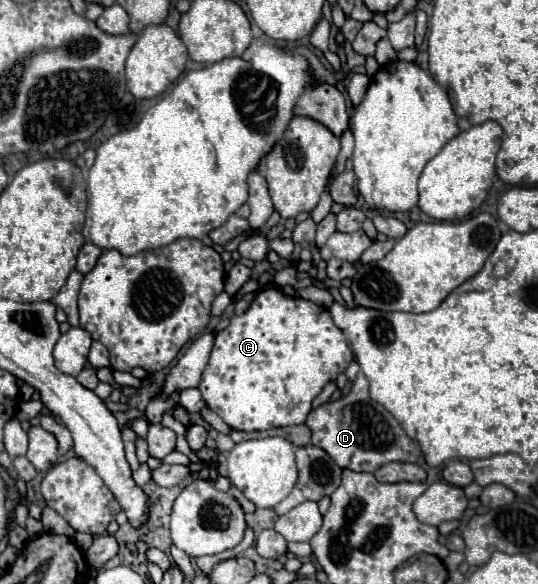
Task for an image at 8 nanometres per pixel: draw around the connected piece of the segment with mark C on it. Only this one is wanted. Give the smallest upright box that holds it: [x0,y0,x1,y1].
[198,284,352,432]

